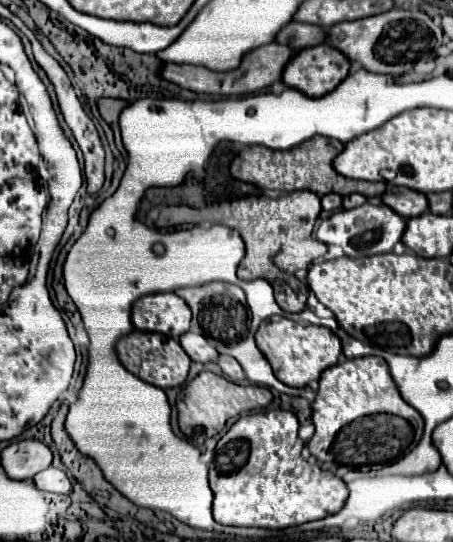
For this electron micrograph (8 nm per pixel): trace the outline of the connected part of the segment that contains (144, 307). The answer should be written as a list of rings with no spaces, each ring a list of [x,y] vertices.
[[[173,292],[149,294],[133,304],[131,320],[137,330],[179,338],[189,330],[191,312],[187,302]]]

